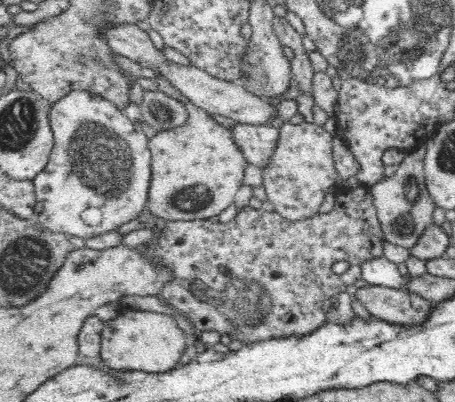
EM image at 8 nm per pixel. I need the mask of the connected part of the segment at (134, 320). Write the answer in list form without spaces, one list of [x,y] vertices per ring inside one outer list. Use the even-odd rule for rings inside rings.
[[[121,305],[117,318],[104,323],[100,359],[111,370],[163,373],[177,367],[188,337],[177,326],[175,317],[149,311],[135,311]]]

